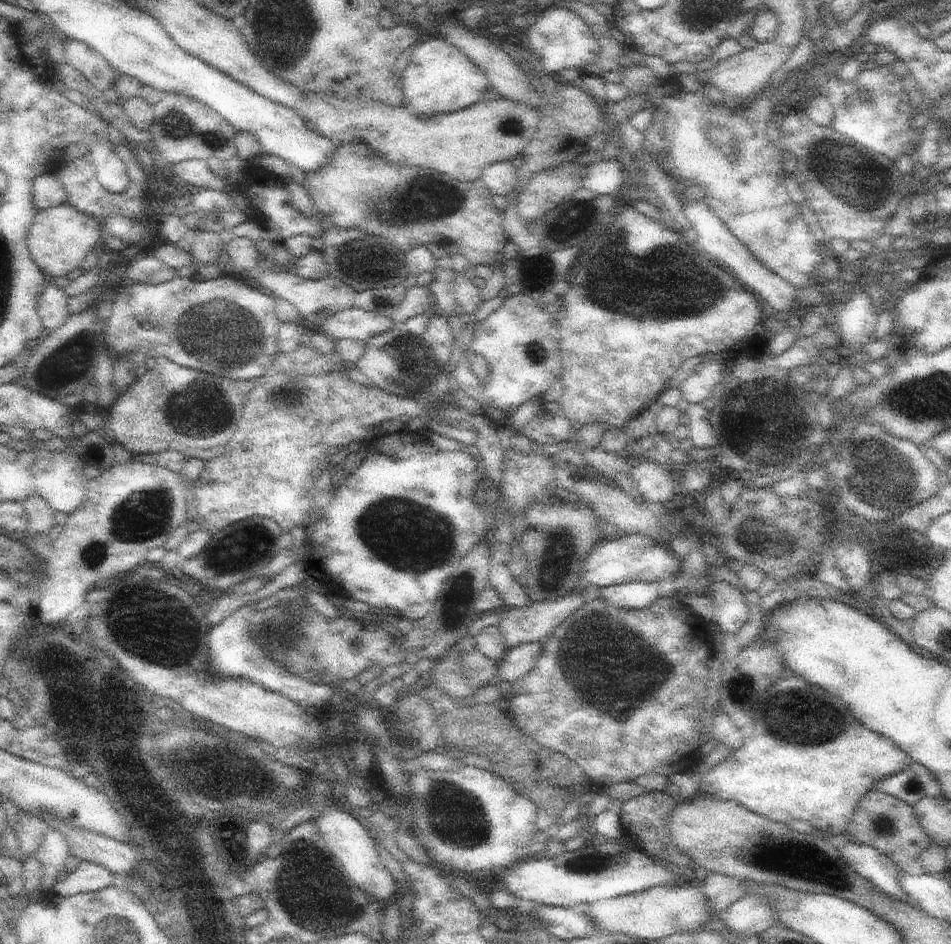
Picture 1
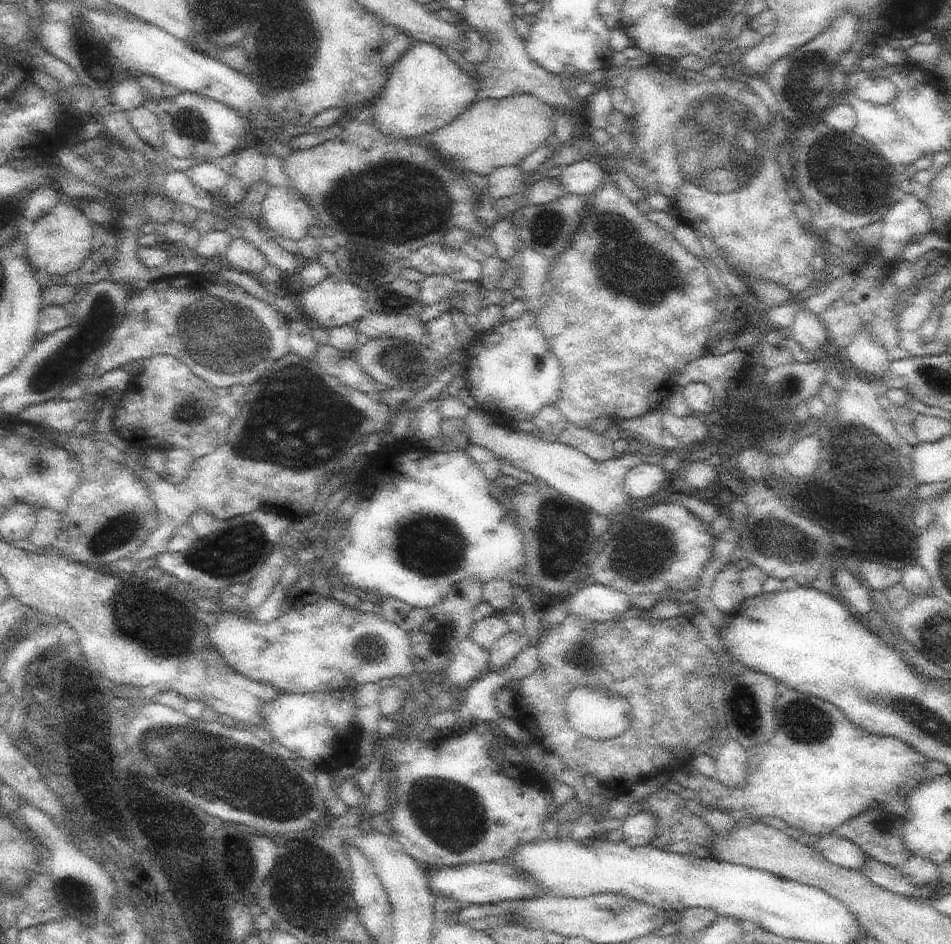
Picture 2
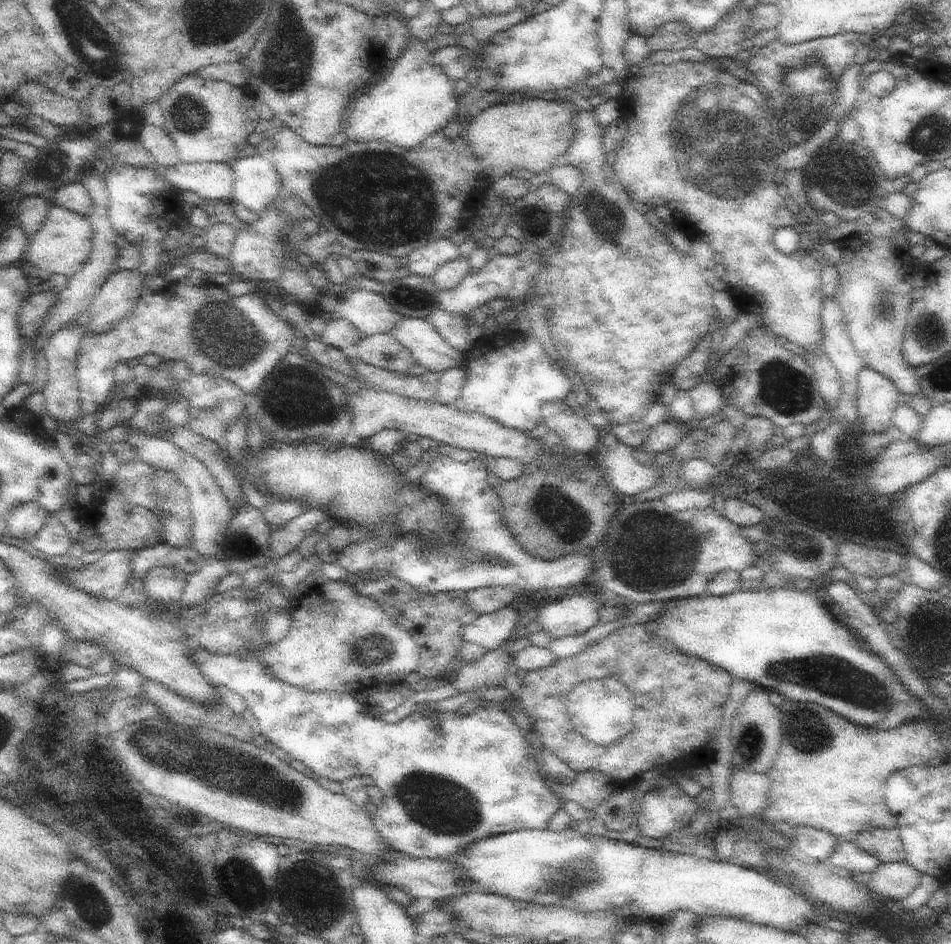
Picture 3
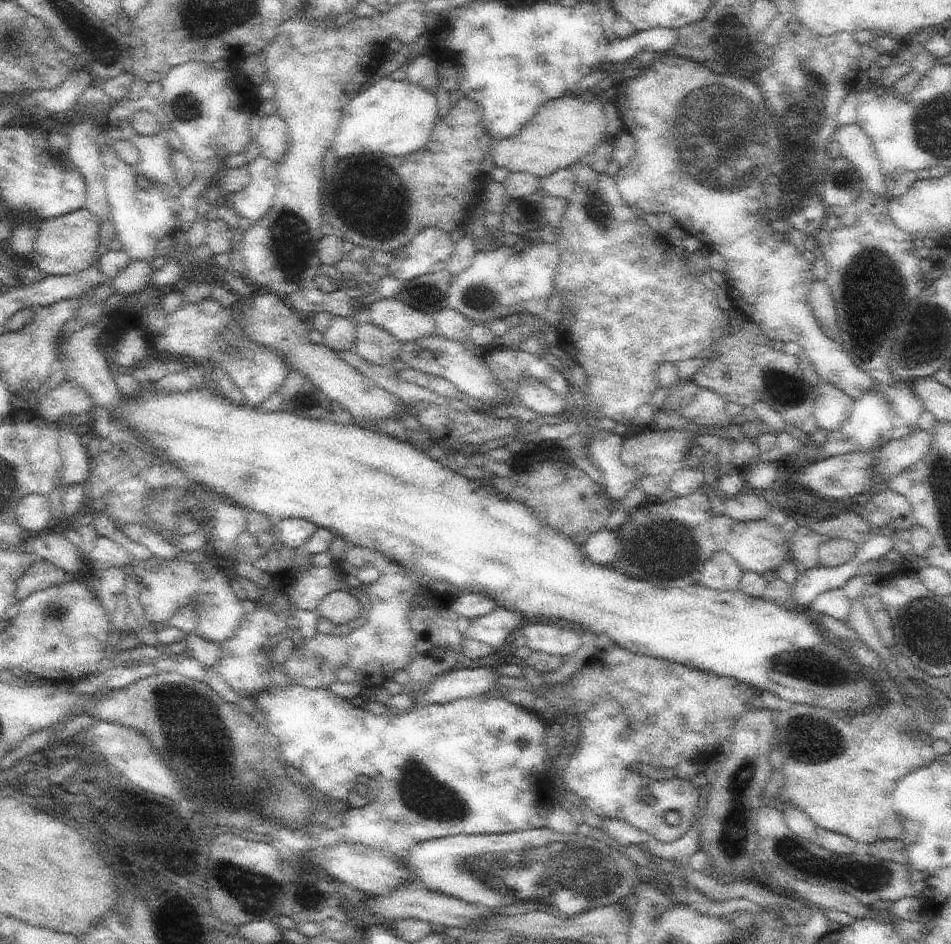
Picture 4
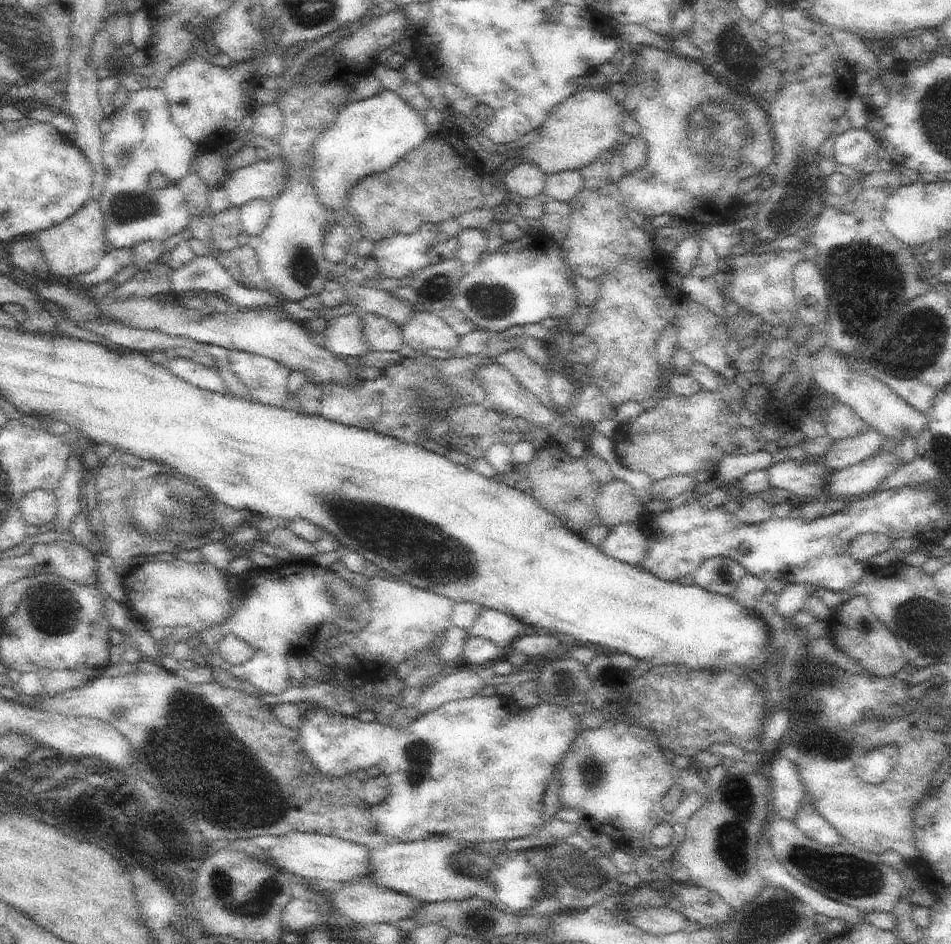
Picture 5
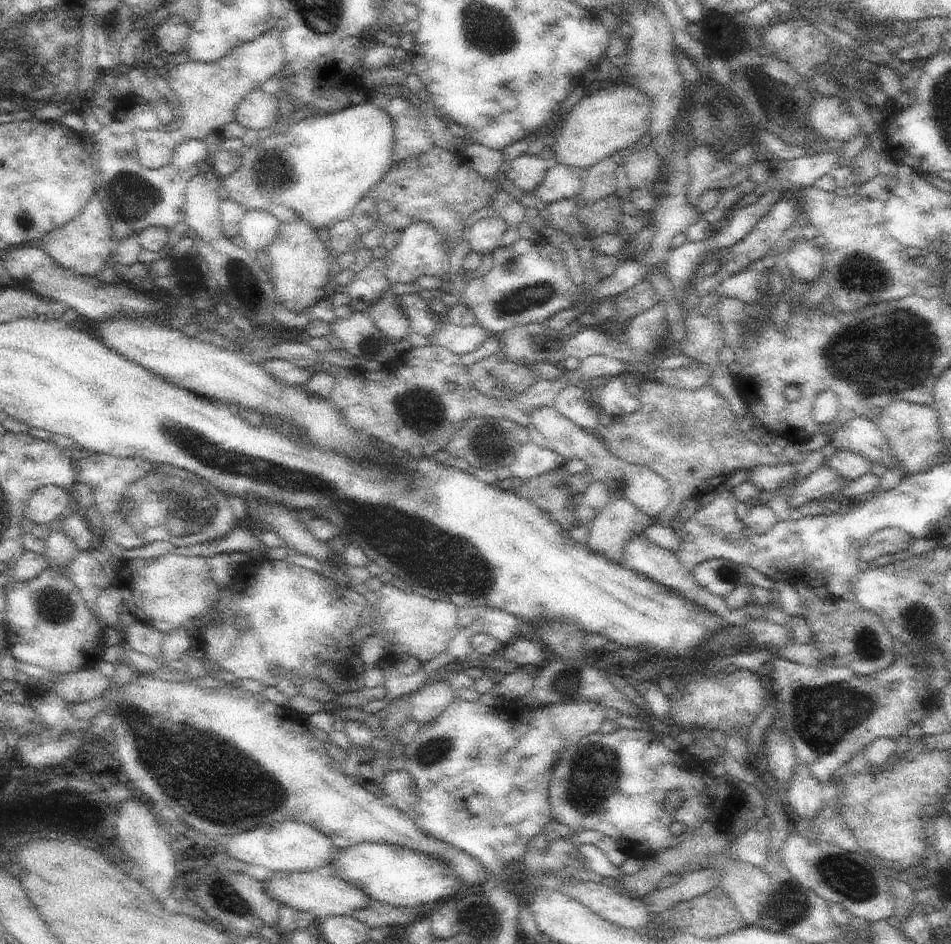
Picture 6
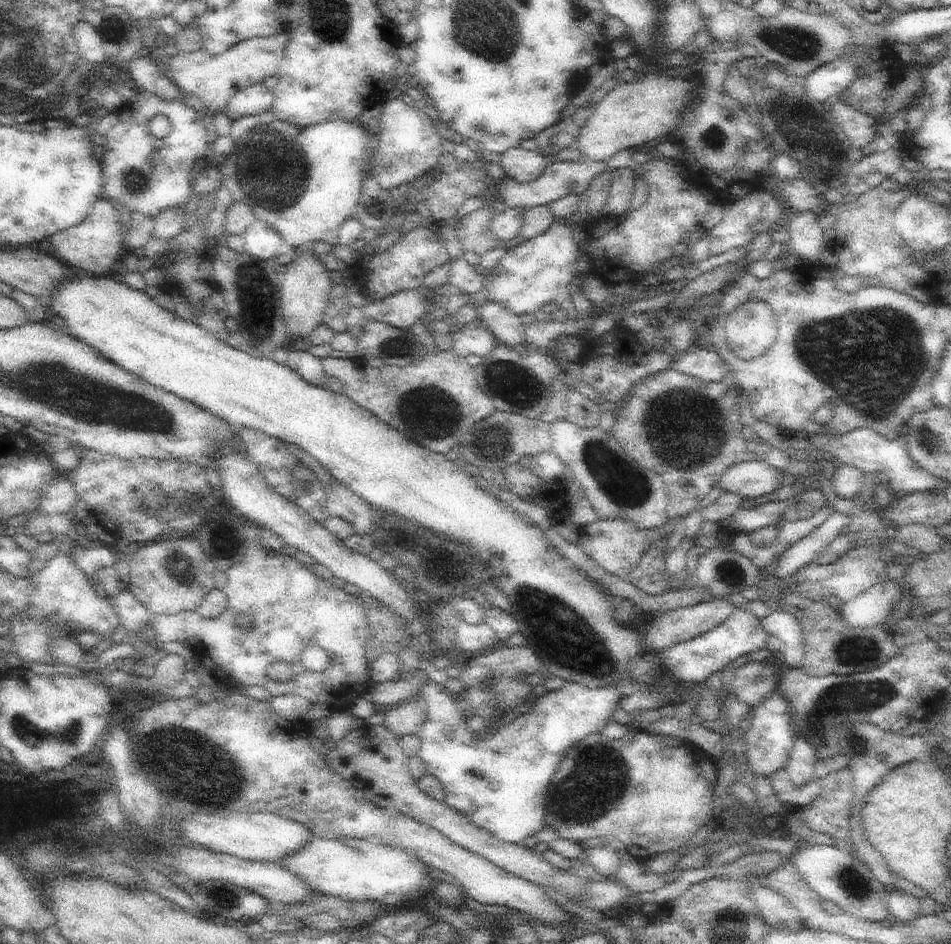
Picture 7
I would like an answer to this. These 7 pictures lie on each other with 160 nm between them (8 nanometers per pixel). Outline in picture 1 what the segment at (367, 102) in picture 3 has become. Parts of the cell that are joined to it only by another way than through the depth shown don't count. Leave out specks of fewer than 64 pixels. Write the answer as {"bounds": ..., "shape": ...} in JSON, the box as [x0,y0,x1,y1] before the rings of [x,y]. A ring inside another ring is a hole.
{"bounds":[402,36,490,115],"shape":[[[427,36],[414,49],[410,62],[402,74],[404,106],[415,115],[435,115],[438,113],[453,113],[477,102],[484,97],[485,90],[490,86],[483,73],[461,50],[440,37]]]}

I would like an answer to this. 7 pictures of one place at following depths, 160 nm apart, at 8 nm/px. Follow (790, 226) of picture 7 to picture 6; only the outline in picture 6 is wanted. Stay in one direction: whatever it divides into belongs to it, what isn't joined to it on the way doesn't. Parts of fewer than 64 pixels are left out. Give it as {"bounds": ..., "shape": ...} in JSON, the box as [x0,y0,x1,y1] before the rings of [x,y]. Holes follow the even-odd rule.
{"bounds":[785,237,824,283],"shape":[[[798,237],[794,246],[787,250],[785,256],[792,276],[806,283],[818,281],[824,272],[823,247],[817,246],[814,239]]]}

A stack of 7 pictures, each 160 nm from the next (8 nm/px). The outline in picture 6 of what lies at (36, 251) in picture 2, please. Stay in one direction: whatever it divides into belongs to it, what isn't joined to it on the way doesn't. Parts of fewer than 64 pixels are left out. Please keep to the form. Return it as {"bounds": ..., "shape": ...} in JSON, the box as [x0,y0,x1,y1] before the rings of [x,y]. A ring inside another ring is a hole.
{"bounds":[41,195,115,277],"shape":[[[94,195],[84,210],[64,226],[44,234],[41,238],[42,249],[54,262],[60,266],[65,266],[77,273],[95,277],[98,272],[102,272],[109,261],[112,248],[115,246],[113,226],[102,201]]]}

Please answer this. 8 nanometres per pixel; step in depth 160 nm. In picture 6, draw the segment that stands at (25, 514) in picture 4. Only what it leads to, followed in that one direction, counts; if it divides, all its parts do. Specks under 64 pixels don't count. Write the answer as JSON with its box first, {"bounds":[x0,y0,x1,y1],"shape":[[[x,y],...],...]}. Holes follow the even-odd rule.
{"bounds":[26,485,73,526],"shape":[[[46,485],[36,490],[26,507],[27,518],[37,525],[50,526],[71,512],[73,490]]]}

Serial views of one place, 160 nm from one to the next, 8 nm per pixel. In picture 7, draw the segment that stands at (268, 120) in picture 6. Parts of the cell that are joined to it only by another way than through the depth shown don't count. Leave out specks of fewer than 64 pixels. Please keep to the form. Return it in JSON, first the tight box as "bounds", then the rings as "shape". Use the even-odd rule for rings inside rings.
{"bounds":[225,82,275,122],"shape":[[[257,82],[236,91],[227,102],[225,113],[232,122],[248,115],[260,116],[266,110],[270,111],[275,94],[263,83]]]}

